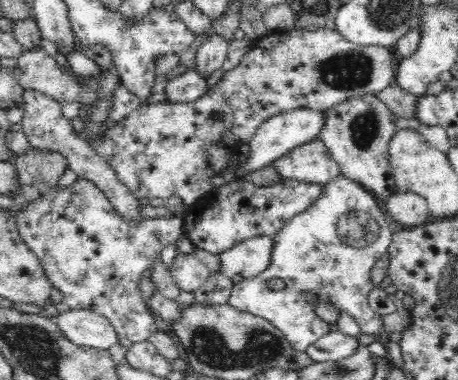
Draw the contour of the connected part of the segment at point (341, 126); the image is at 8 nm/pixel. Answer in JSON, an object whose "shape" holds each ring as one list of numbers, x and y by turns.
{"shape":[[375,94,349,98,347,102,329,110,325,116,325,126,319,138,325,142,333,160,337,160,341,176,361,184,385,204,385,200,399,192,389,164,389,142,399,132,395,126,397,116]]}

